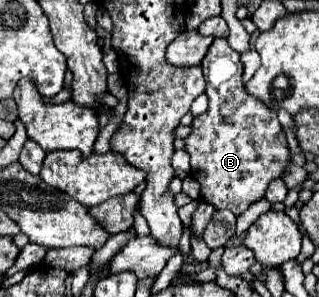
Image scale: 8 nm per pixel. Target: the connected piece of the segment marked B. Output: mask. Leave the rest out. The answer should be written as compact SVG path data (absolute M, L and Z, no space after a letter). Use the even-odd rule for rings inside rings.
M226 38L212 42L202 60L202 70L210 104L204 114L194 118L184 150L190 154L192 176L200 182L202 200L216 210L230 210L240 216L264 198L272 180L286 176L292 164L286 134L274 110L246 94L240 54L230 48Z

